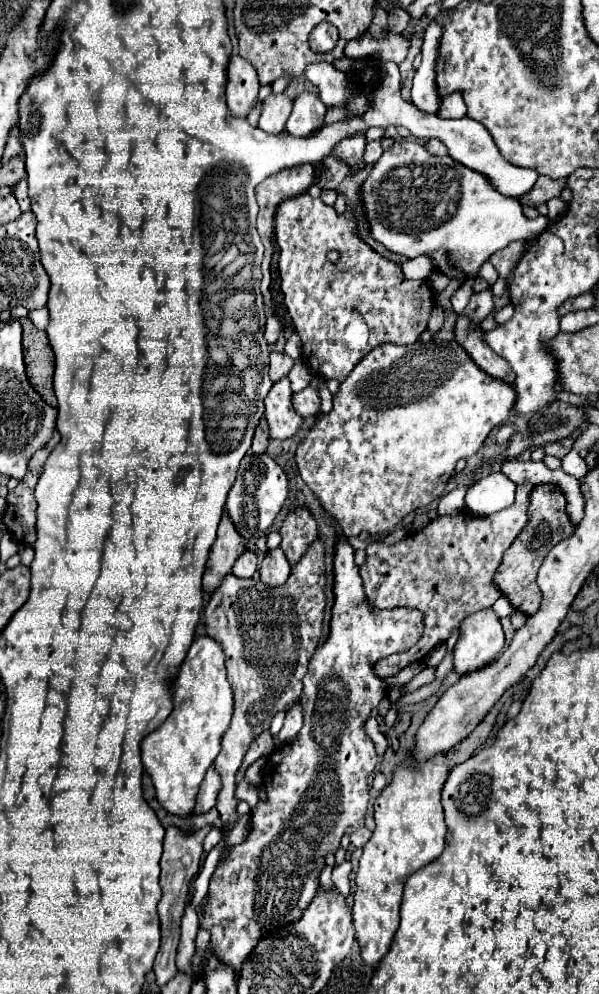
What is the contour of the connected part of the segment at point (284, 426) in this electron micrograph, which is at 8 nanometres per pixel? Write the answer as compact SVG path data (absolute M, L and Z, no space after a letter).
M288 377L274 383L270 393L266 395L266 421L272 439L288 439L292 437L300 425L302 417L292 407L292 389Z

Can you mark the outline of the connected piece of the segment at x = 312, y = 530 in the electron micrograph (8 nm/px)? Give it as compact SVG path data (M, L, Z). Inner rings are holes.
M300 505L284 519L280 535L282 535L280 549L286 553L290 563L296 563L296 559L304 555L304 547L308 547L308 543L312 543L312 539L318 537L316 517L310 513L306 505Z

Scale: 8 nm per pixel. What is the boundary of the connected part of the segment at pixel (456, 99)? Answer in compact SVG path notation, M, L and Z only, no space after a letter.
M458 91L446 95L446 97L442 99L442 103L440 103L438 115L444 117L444 119L464 117L464 115L466 115L466 105L464 105L464 101L462 101L462 95L460 95Z

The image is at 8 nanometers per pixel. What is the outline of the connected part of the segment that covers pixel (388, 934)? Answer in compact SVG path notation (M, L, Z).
M436 755L428 763L412 763L404 761L396 767L394 779L390 785L384 787L384 791L374 801L374 819L376 829L370 837L370 841L364 845L364 853L360 857L360 867L356 873L356 895L354 895L354 927L356 927L356 939L360 943L360 955L366 965L378 967L382 957L388 953L390 943L394 939L394 933L398 929L398 911L402 903L402 889L408 875L418 871L420 867L434 861L444 851L444 839L446 839L446 823L444 823L444 811L440 803L440 791L446 783L448 767L444 763L444 755Z

